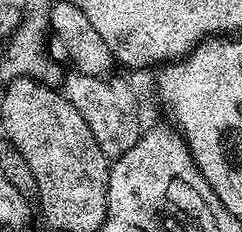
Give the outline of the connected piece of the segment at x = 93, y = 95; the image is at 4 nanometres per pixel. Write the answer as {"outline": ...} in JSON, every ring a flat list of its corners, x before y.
{"outline":[[72,71,64,79,65,97,77,108,93,132,95,141,112,161,134,147,142,132,139,91,133,89,128,82,114,78,88,76]]}

